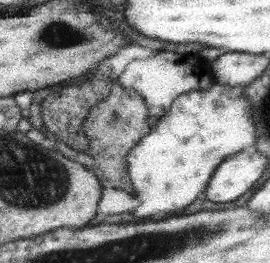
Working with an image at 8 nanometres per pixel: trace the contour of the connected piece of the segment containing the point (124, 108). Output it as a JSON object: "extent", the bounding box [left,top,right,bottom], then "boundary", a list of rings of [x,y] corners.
{"extent":[28,68,151,195],"boundary":[[[96,68],[91,69],[91,71],[79,77],[61,82],[59,87],[52,86],[50,89],[45,88],[32,92],[35,97],[33,97],[33,105],[29,107],[30,117],[28,121],[32,128],[39,130],[39,132],[46,137],[46,143],[51,143],[51,146],[58,149],[64,157],[83,164],[91,173],[94,173],[103,188],[112,188],[133,195],[133,186],[128,175],[128,163],[126,162],[126,158],[129,150],[133,149],[135,144],[137,144],[144,135],[147,135],[151,129],[149,123],[147,123],[149,115],[146,103],[137,92],[133,91],[133,89],[123,88],[122,86],[113,84],[109,96],[90,108],[86,119],[83,121],[83,134],[85,134],[90,141],[85,153],[71,148],[63,141],[56,138],[47,129],[47,126],[45,126],[45,119],[43,119],[42,115],[42,103],[44,99],[52,95],[52,93],[56,92],[58,89],[63,89],[67,86],[81,85],[83,81],[87,81],[88,78],[94,75],[96,75]]]}

